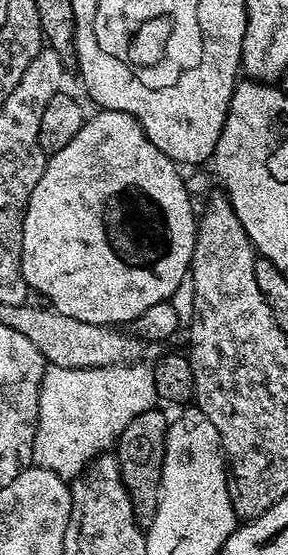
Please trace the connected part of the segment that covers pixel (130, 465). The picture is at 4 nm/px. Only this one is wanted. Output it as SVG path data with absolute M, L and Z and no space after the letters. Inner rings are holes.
M160 409L138 413L138 417L134 417L130 425L126 425L114 447L114 454L120 462L120 480L126 485L136 522L141 525L149 524L158 509L164 442L169 422L169 416L164 416Z

